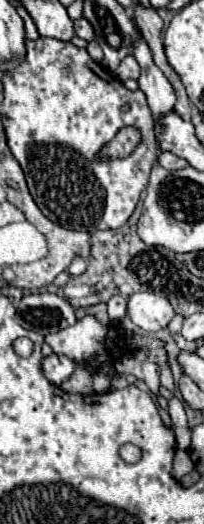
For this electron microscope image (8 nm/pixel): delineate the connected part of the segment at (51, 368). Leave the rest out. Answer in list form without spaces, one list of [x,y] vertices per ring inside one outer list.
[[[51,353],[49,357],[43,357],[43,359],[41,359],[43,375],[45,375],[53,385],[61,385],[61,383],[73,373],[73,365],[75,365],[73,359],[65,357],[65,355],[57,355],[57,353]]]

